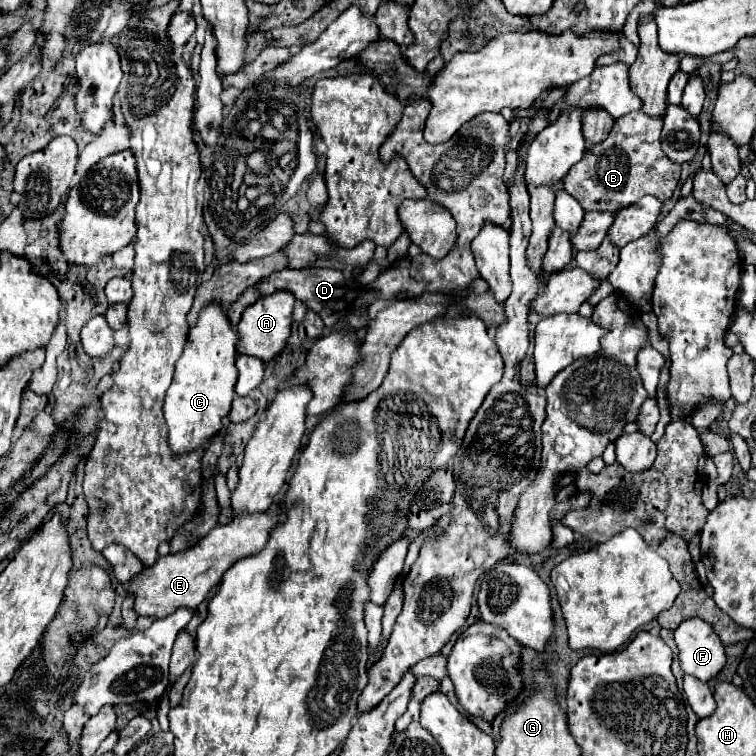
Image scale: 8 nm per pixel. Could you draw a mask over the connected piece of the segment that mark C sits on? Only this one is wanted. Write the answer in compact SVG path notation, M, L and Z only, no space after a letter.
M217 301L207 303L199 311L197 325L189 331L185 351L175 365L173 383L163 405L169 427L169 445L175 453L187 453L205 445L223 427L221 419L229 413L235 397L237 341L239 333L233 329L227 309Z

